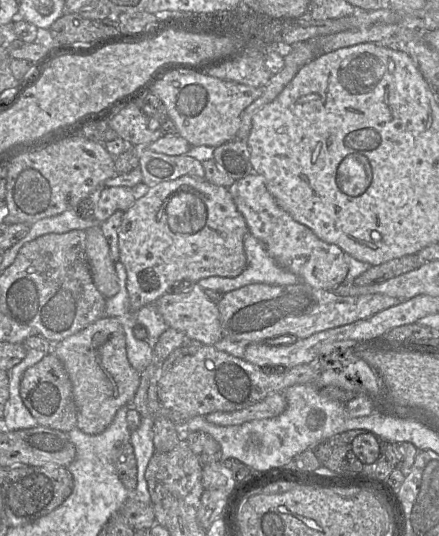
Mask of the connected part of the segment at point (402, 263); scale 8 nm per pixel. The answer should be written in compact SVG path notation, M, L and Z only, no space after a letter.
M417 254L405 255L380 265L371 266L368 270L358 276L353 284L362 286L383 283L393 277L417 269L422 265Z

